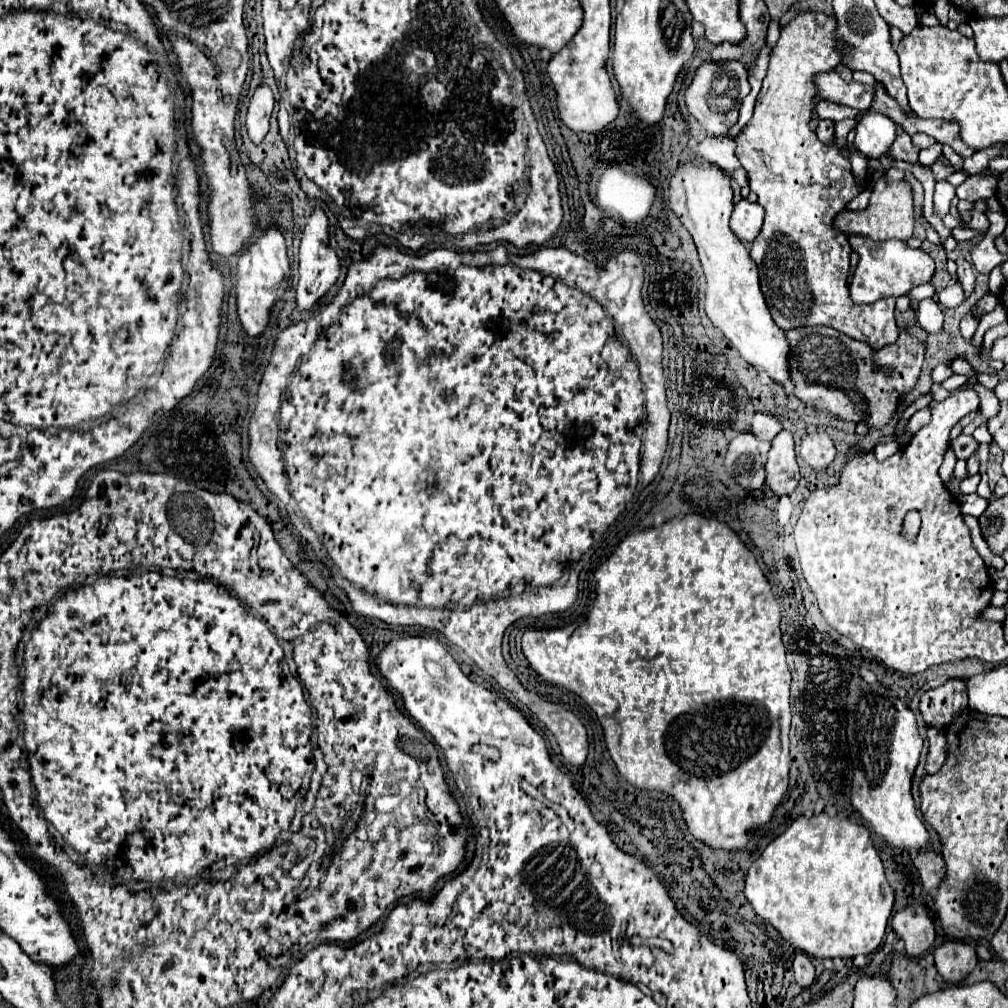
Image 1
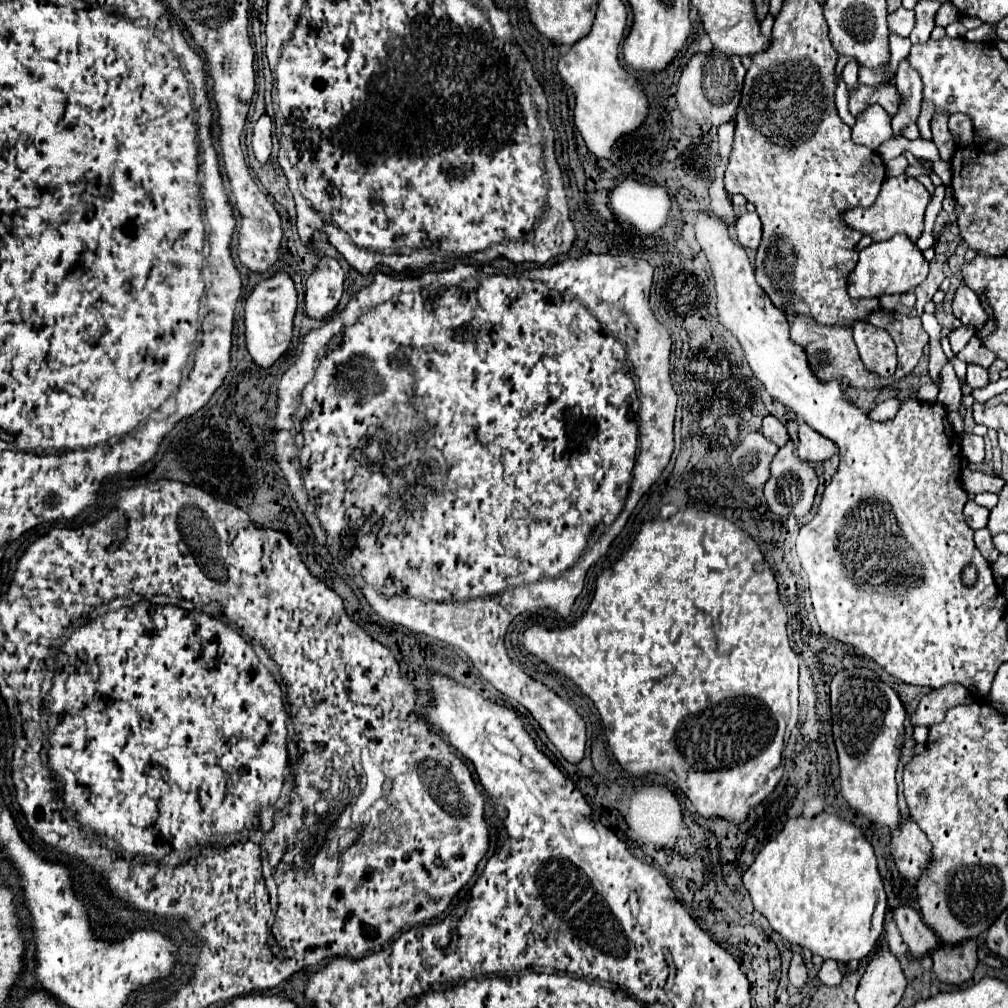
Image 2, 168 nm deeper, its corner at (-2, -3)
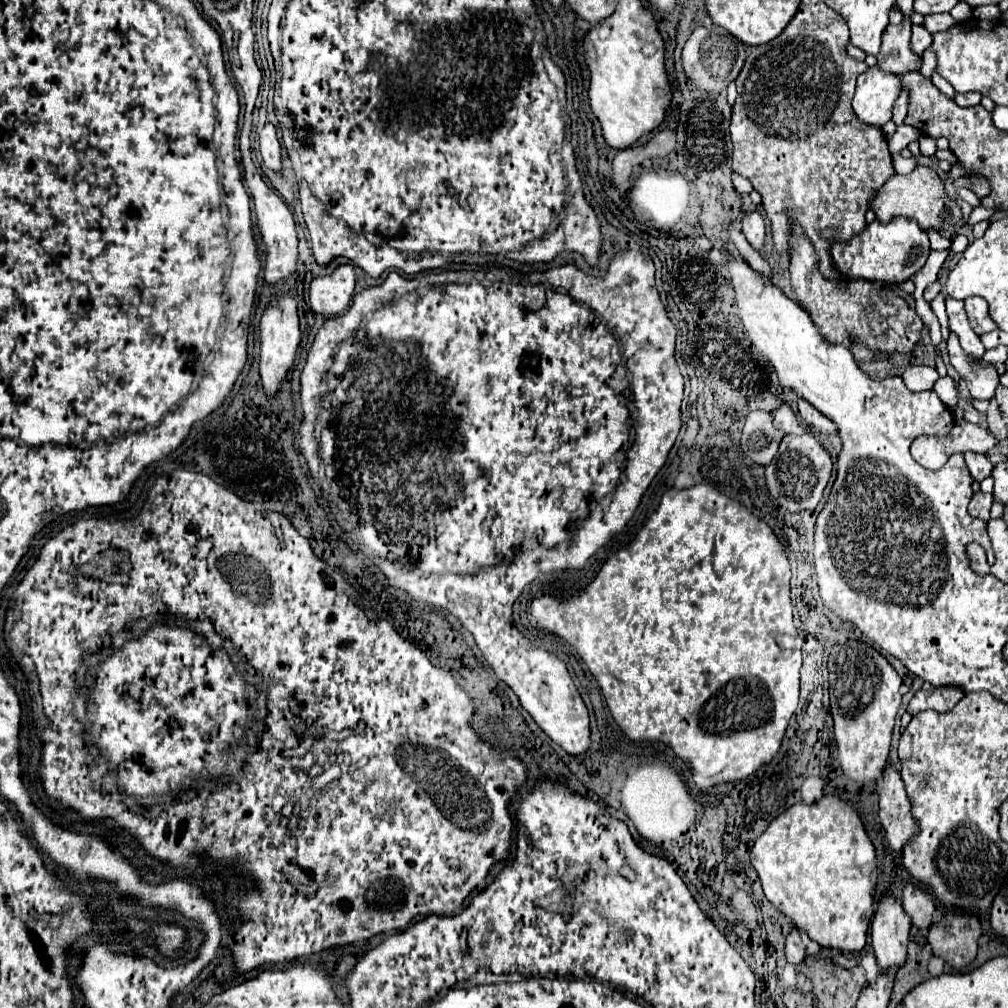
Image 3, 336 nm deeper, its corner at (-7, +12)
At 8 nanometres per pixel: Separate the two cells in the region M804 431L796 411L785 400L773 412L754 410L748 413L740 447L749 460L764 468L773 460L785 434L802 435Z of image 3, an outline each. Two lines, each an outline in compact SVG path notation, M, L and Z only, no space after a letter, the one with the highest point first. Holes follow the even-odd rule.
M786 400L771 414L774 427L785 434L802 435L806 431L804 425L798 421L796 411L790 407L790 404L787 404Z
M754 410L746 417L740 447L749 460L764 468L776 455L782 437L785 433L774 427L771 412Z

